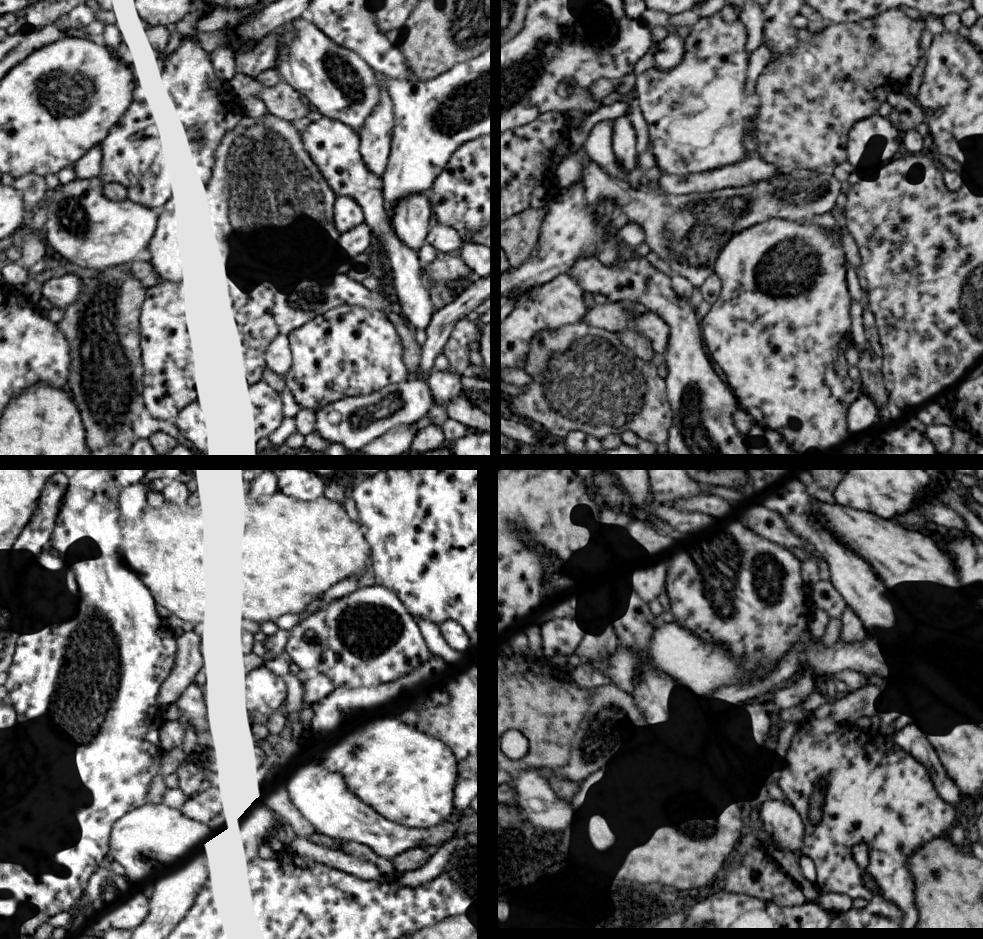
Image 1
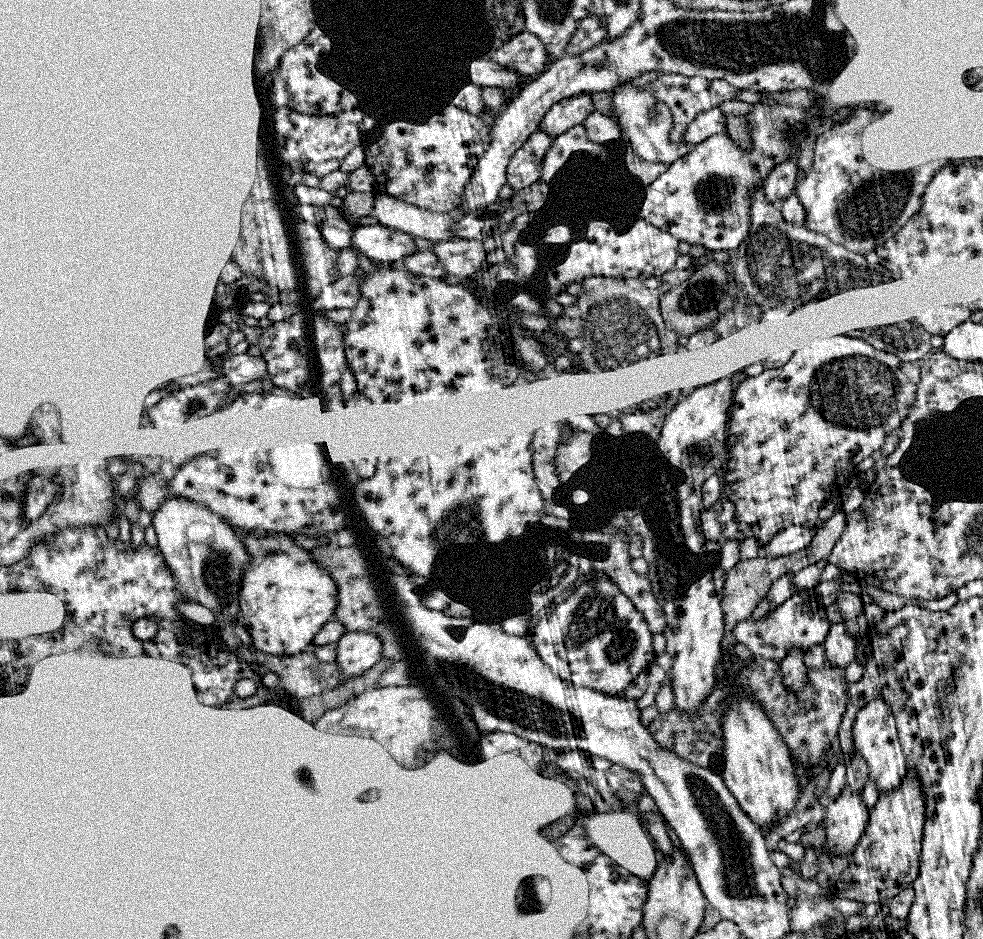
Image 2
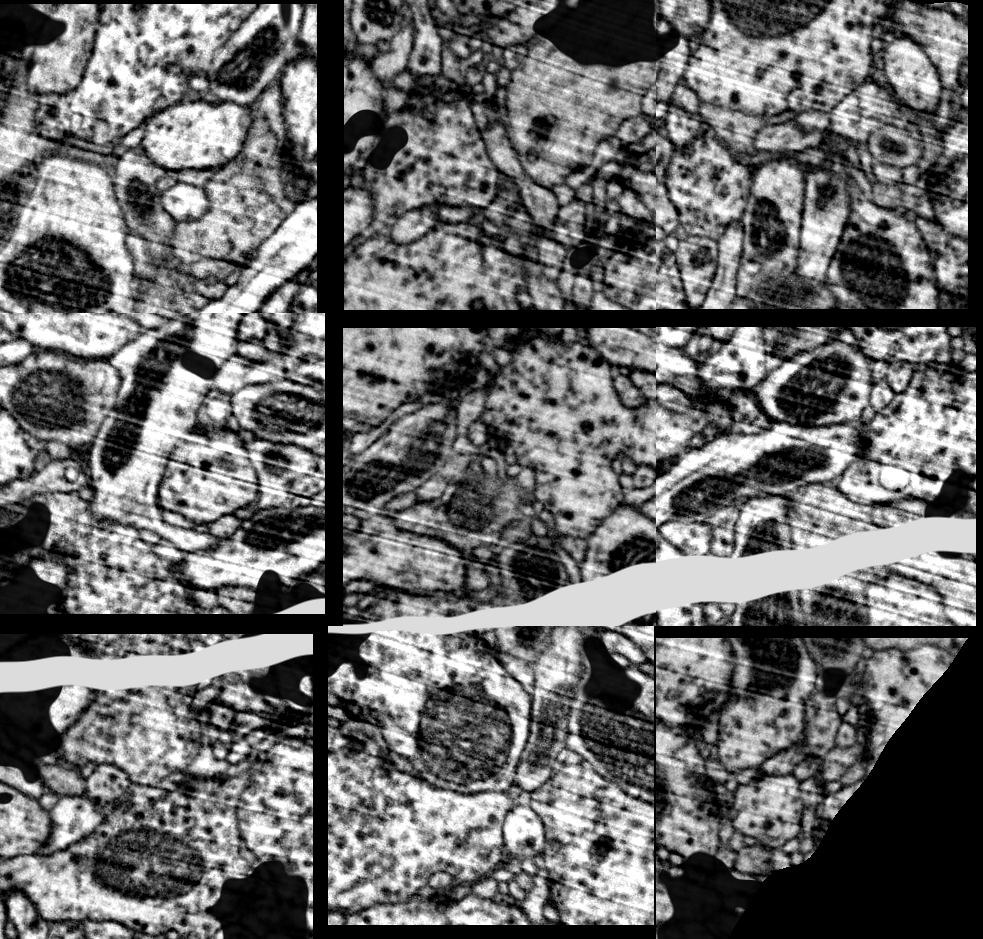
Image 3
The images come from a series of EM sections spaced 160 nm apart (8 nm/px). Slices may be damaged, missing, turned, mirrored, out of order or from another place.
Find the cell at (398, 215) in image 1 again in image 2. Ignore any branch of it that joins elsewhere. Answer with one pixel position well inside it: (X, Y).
(566, 114)

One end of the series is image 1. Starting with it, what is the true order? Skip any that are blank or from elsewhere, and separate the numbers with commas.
1, 2, 3

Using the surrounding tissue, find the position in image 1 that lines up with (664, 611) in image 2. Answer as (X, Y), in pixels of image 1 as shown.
(775, 522)

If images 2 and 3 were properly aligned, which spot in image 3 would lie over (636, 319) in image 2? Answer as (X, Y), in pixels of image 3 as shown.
(509, 506)

